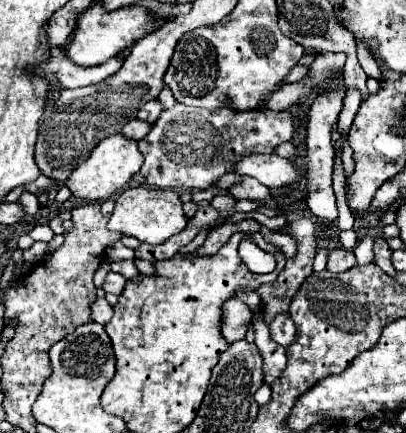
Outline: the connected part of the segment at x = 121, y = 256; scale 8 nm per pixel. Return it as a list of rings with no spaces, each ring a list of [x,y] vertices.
[[[115,242],[109,250],[107,250],[107,258],[111,258],[111,260],[125,260],[125,258],[135,258],[135,252],[131,250],[131,248],[127,248],[127,246],[123,246],[121,242]]]

